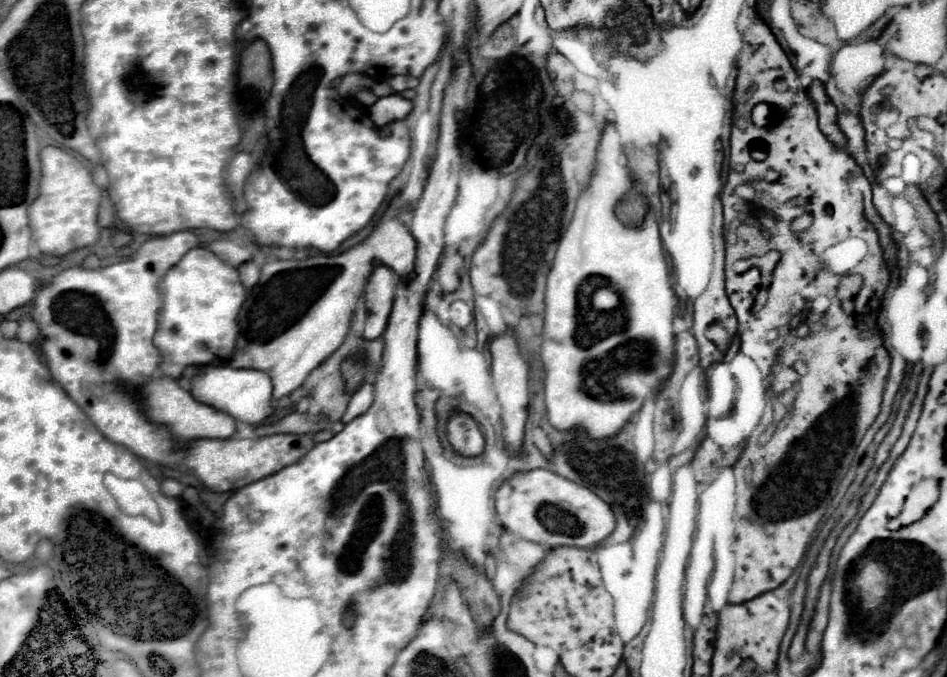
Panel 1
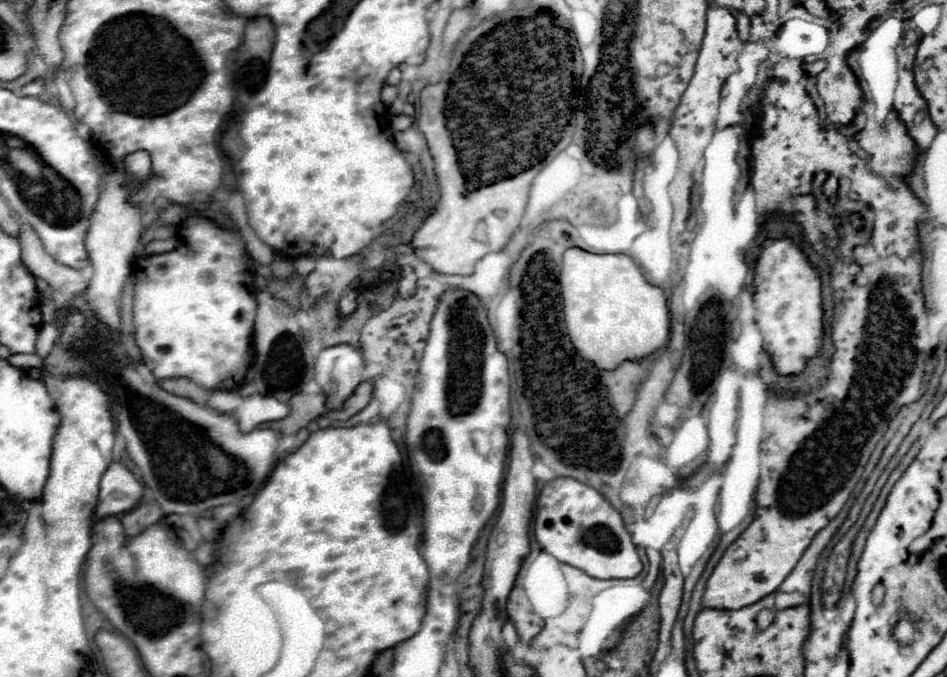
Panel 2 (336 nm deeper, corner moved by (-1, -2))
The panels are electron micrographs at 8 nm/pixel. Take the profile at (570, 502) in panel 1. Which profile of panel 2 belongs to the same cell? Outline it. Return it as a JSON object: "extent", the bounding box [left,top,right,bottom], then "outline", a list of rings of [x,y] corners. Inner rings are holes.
{"extent":[535,477,643,579],"outline":[[[561,477],[541,491],[535,515],[535,539],[543,551],[561,563],[573,565],[597,579],[631,579],[643,567],[621,515],[597,489],[571,477]]]}

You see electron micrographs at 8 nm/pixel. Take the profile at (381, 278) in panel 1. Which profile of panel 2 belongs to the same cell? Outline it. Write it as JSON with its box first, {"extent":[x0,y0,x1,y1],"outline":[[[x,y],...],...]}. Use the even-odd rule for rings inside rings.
{"extent":[315,345,363,409],"outline":[[[335,345],[323,349],[315,359],[315,381],[327,395],[327,407],[339,409],[343,401],[363,381],[363,357],[353,345]]]}

